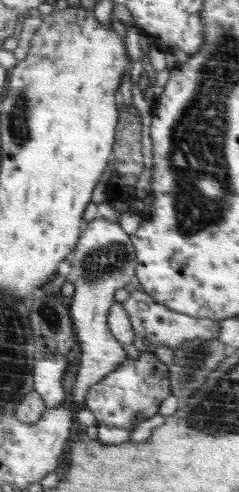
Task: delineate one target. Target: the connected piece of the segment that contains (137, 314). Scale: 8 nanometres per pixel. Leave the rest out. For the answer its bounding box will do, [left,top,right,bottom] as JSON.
[121,288,221,351]

